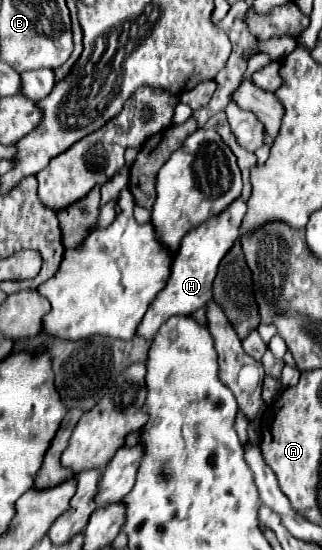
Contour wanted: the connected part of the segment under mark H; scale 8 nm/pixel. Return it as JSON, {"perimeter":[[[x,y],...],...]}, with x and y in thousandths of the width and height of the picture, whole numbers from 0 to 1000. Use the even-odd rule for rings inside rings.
{"perimeter":[[[736,360],[693,385],[680,385],[674,393],[655,393],[649,400],[637,400],[630,407],[618,407],[581,422],[581,429],[568,433],[568,440],[556,447],[556,462],[537,473],[531,505],[525,505],[512,527],[469,549],[469,556],[444,578],[444,589],[432,589],[432,600],[425,600],[432,611],[469,618],[488,607],[488,600],[500,596],[500,589],[519,585],[531,575],[543,575],[543,571],[593,575],[606,564],[643,556],[643,549],[661,542],[661,509],[674,502],[680,476],[693,473],[693,465],[717,455],[717,447],[748,429],[748,404],[755,404],[761,382],[767,382],[761,367],[748,360]]]}

